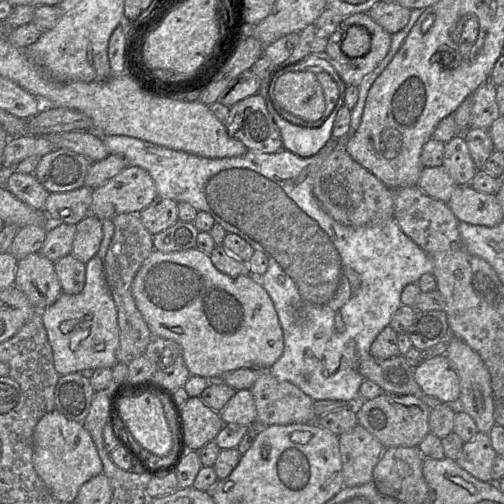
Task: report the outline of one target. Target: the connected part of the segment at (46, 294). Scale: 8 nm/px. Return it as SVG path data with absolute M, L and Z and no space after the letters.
M39 252L32 253L18 261L14 286L27 296L36 312L42 312L51 306L62 293L55 264Z

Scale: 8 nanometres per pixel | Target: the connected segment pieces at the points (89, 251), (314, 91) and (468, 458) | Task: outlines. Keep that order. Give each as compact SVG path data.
M88 215L76 224L71 254L86 264L96 256L102 239L102 221L93 215Z
M286 71L269 82L269 97L275 110L307 122L319 120L325 110L322 87L312 71Z
M479 431L472 440L464 443L455 461L480 481L493 482L492 466L497 455L489 433Z

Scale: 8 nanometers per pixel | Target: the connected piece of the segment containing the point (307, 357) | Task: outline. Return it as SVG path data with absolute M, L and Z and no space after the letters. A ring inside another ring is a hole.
M110 135L101 137L110 154L122 157L128 166L138 166L146 170L154 180L157 194L162 198L169 198L175 202L186 202L197 211L209 213L216 223L220 224L227 233L233 233L244 239L255 251L264 252L268 258L268 269L263 276L251 275L260 283L269 294L277 312L284 337L284 351L281 357L269 368L269 373L275 378L288 381L302 390L314 401L337 400L356 402L360 401L360 386L364 381L358 367L362 356L370 353L370 348L377 335L391 322L392 317L402 305L401 293L410 283L417 283L425 273L432 273L433 263L430 257L401 230L393 218L376 226L353 227L346 226L326 213L319 205L313 194L313 184L317 172L320 170L327 154L315 154L310 157L301 157L293 152L281 149L274 153L264 153L256 150L247 152L238 157L210 159L182 151L172 150L157 144L125 135Z

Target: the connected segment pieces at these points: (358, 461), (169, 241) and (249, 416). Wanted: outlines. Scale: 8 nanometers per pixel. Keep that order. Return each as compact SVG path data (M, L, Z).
M357 424L339 437L345 487L358 487L373 481L373 470L384 450L383 444Z
M178 220L171 227L153 236L154 250L169 253L195 248L198 233L193 223Z
M250 389L236 391L220 412L225 425L256 424L257 409L255 399Z

